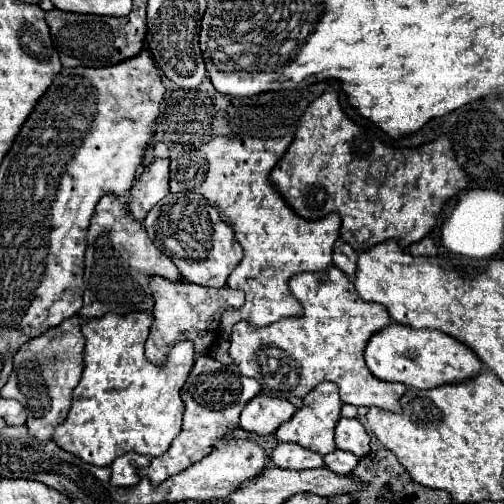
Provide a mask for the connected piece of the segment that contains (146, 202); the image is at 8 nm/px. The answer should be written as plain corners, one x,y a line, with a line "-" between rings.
156,159
152,165
144,169
140,179
132,185
128,197
130,197
130,213
136,213
136,221
142,221
148,211
160,201
164,195
170,193
168,187
168,159

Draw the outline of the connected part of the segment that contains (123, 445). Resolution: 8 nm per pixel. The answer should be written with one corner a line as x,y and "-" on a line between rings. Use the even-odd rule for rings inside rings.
110,313
110,315
104,315
104,317
100,317
100,319
92,319
90,323
86,323
86,325
82,327
84,337
86,337
86,357
84,357
82,379
80,379
80,383
76,385
76,389
74,389
74,393
72,393
72,407
70,407
70,413
68,413
66,421
54,429
54,437
52,437
52,439
56,441
56,445
60,445
60,449
64,449
64,451
68,451
68,453
72,453
72,455
76,455
76,457
80,457
82,461
86,461
86,463
90,463
90,465
96,465
96,467
110,467
110,465
114,463
114,459
120,457
120,455
124,455
124,453
132,453
132,451
134,451
134,453
140,453
140,455
146,455
146,457
160,457
160,455
164,455
164,451
170,447
172,439
174,439
174,437
180,433
180,429
182,429
184,401
180,399
180,389
182,389
182,385
186,383
186,377
188,377
188,373
190,373
190,369
192,369
192,365
194,365
195,349
191,341
182,341
170,349
168,359
162,367
152,365
152,363
146,359
146,355
144,355
144,343
146,343
146,339
148,339
148,331
150,331
152,321
154,321
154,317
152,317
152,315
146,315
146,313
130,313
130,315
122,315
122,317
118,317
118,319
116,319
116,315

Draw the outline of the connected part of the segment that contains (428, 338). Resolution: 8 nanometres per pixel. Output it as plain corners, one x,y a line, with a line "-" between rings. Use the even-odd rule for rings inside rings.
390,323
386,329
376,333
368,341
364,357
374,377
388,383
404,383
412,389
434,389
450,383
464,383
484,369
474,351
454,337
448,337
442,331
412,329
400,323

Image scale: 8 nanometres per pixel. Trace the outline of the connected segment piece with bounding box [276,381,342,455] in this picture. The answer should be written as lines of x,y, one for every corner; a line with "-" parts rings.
328,381
320,383
320,385
316,385
316,389
312,389
312,393
308,393
308,397
304,397
302,409
276,431
276,439
284,441
284,443
304,445
306,449
310,449
314,453
320,453
320,455
332,453
336,449
334,427
340,419
340,407
342,407
342,401
338,397
336,385
332,385

